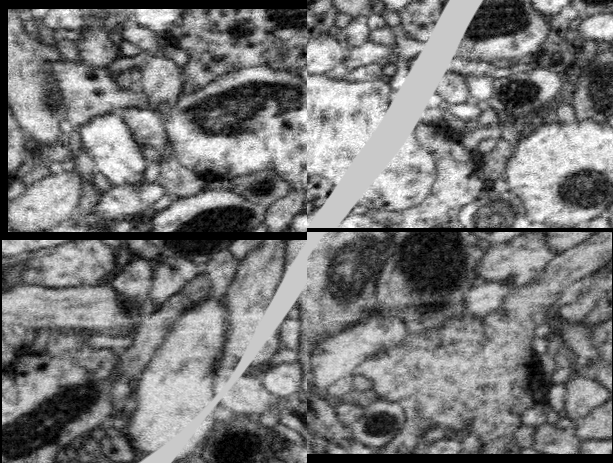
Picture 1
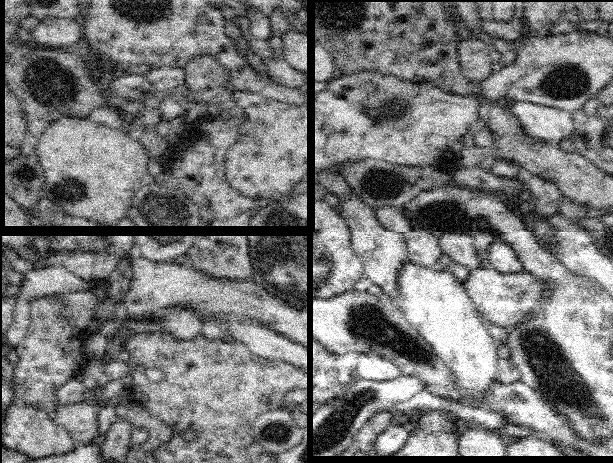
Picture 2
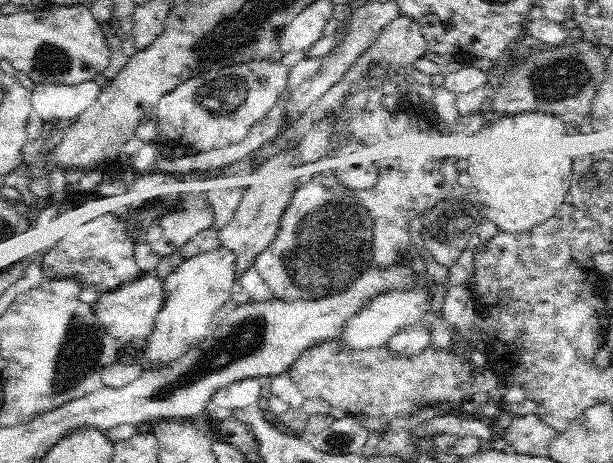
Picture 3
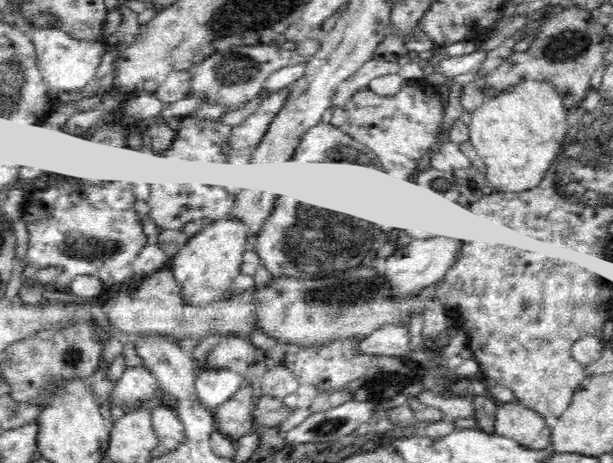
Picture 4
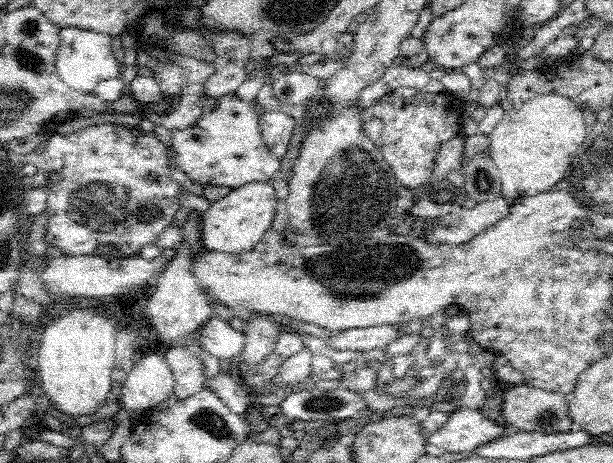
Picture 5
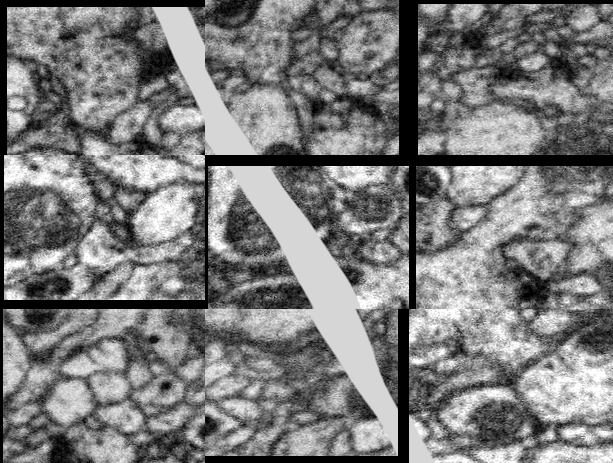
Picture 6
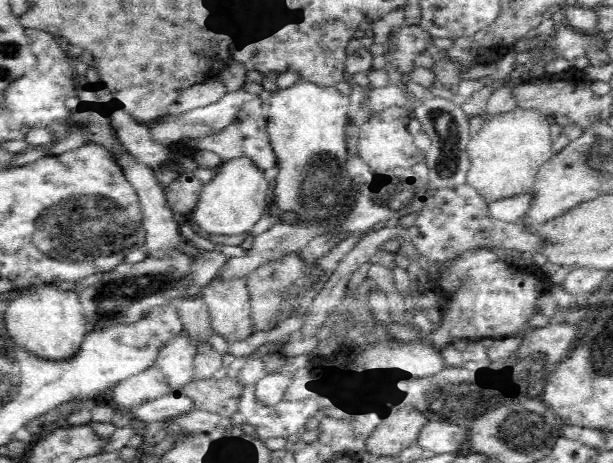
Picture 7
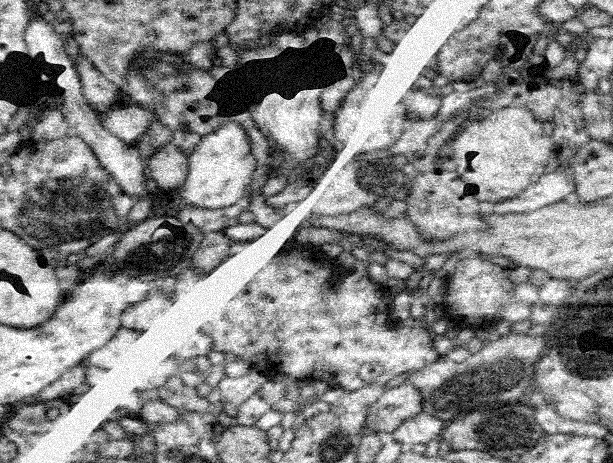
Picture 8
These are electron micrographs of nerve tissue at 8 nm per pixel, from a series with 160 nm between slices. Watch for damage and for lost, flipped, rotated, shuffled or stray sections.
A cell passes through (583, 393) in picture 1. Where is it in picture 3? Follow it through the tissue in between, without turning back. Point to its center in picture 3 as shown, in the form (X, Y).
(529, 435)

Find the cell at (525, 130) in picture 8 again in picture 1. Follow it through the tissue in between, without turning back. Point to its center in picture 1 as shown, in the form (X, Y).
(568, 174)

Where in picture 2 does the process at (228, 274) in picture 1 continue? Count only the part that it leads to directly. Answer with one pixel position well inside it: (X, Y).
(421, 246)

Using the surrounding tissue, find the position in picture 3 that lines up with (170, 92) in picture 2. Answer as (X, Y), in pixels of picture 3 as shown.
(443, 84)

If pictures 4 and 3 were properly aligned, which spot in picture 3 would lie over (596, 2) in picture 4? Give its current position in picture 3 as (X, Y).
(589, 34)

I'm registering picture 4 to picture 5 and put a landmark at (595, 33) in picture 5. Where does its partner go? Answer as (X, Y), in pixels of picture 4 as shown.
(569, 9)

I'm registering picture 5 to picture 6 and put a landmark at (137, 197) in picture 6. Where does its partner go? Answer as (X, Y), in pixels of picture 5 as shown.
(221, 179)

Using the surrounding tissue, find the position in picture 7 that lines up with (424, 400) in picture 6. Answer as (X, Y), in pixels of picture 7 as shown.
(464, 408)

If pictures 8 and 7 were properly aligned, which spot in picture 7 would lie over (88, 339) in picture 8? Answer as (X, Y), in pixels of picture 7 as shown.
(114, 358)

